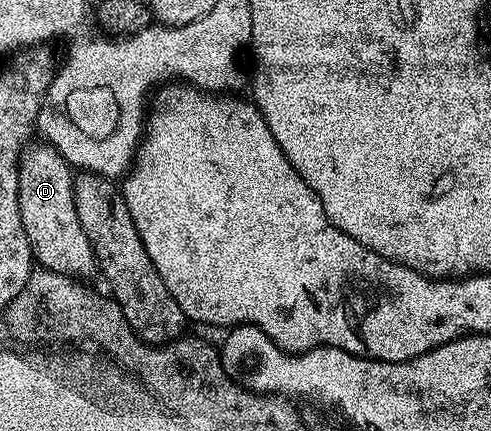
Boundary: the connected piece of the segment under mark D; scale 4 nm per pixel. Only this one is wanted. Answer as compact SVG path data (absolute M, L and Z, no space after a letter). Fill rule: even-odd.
M48 143L30 144L21 154L17 167L17 198L19 215L23 219L23 231L27 231L33 260L42 269L62 273L64 277L89 279L98 272L83 226L79 224L79 211L75 211L73 198L74 170Z

